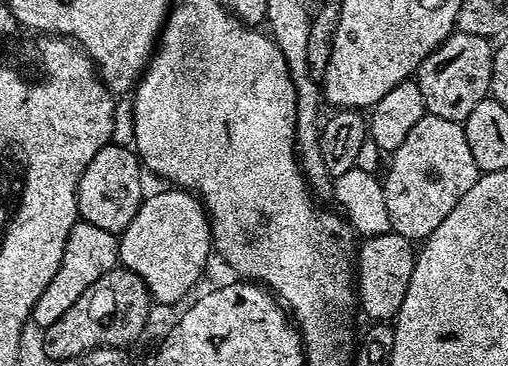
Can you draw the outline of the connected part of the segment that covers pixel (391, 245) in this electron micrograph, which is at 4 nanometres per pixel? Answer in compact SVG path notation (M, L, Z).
M387 233L365 237L356 251L356 296L361 311L369 314L372 320L395 319L398 308L402 308L402 300L406 300L406 288L410 288L410 276L414 272L417 251L413 239L403 238L401 234Z

